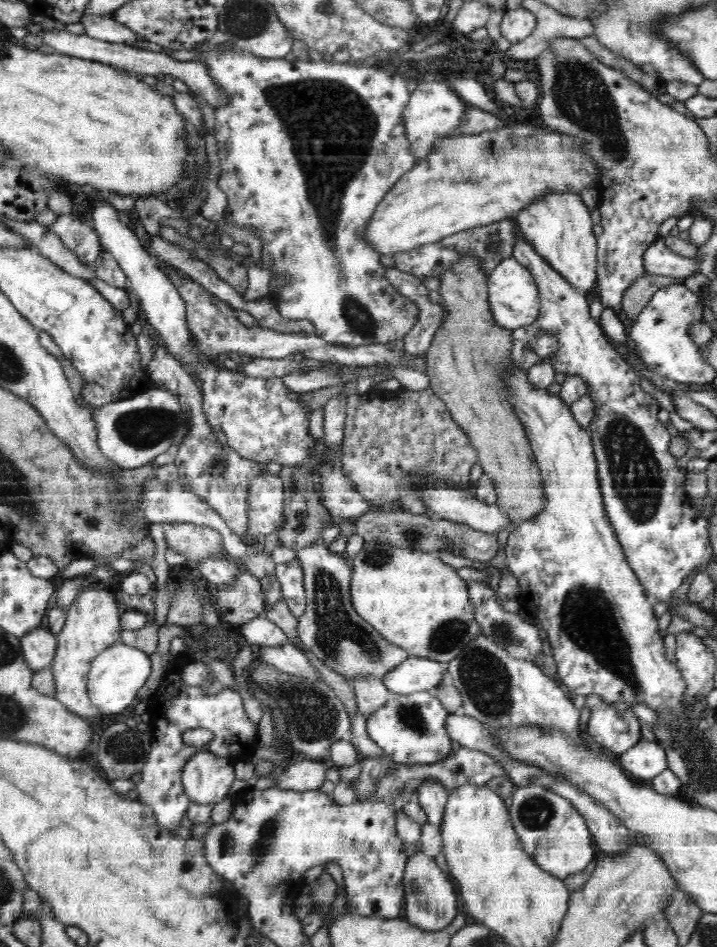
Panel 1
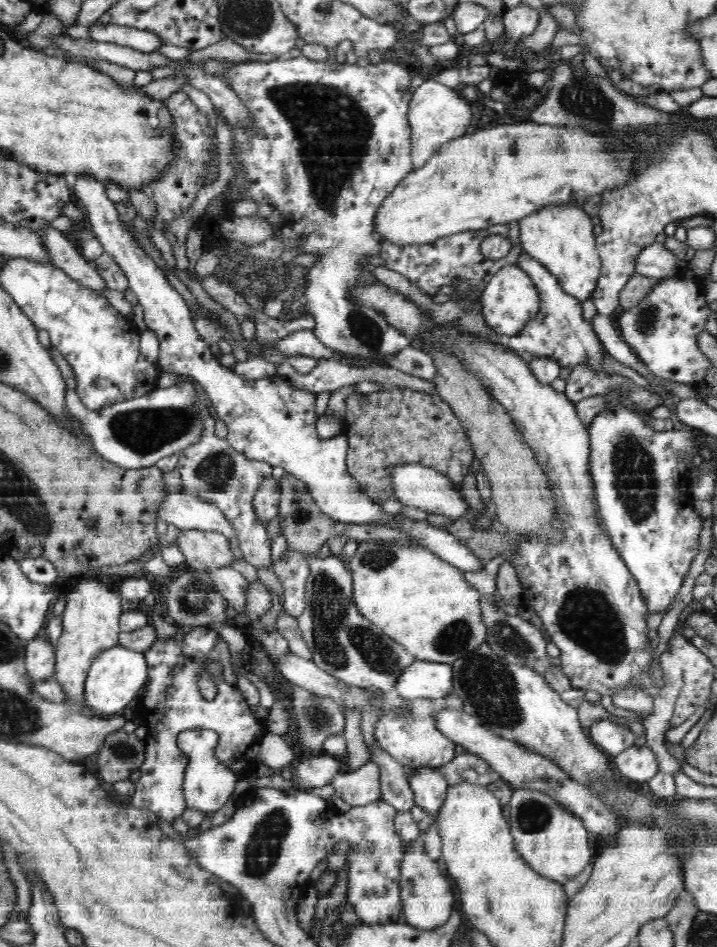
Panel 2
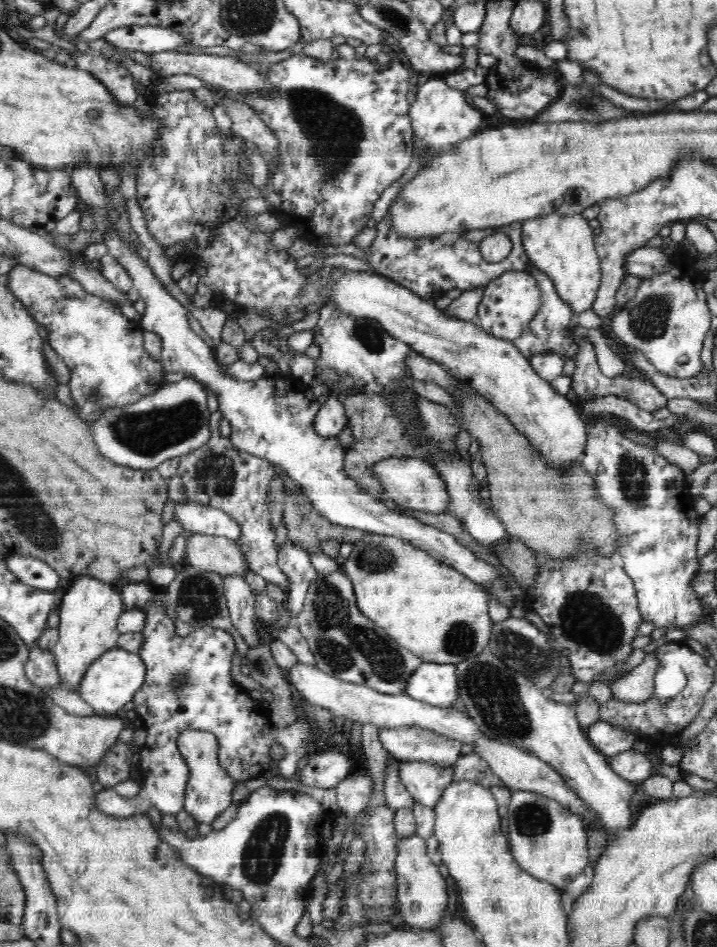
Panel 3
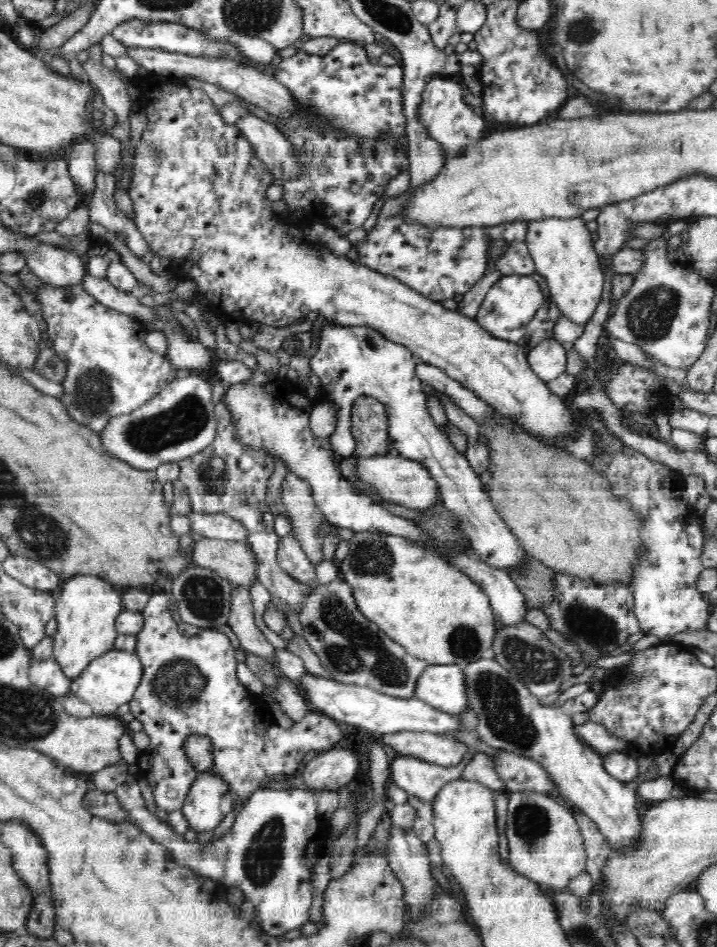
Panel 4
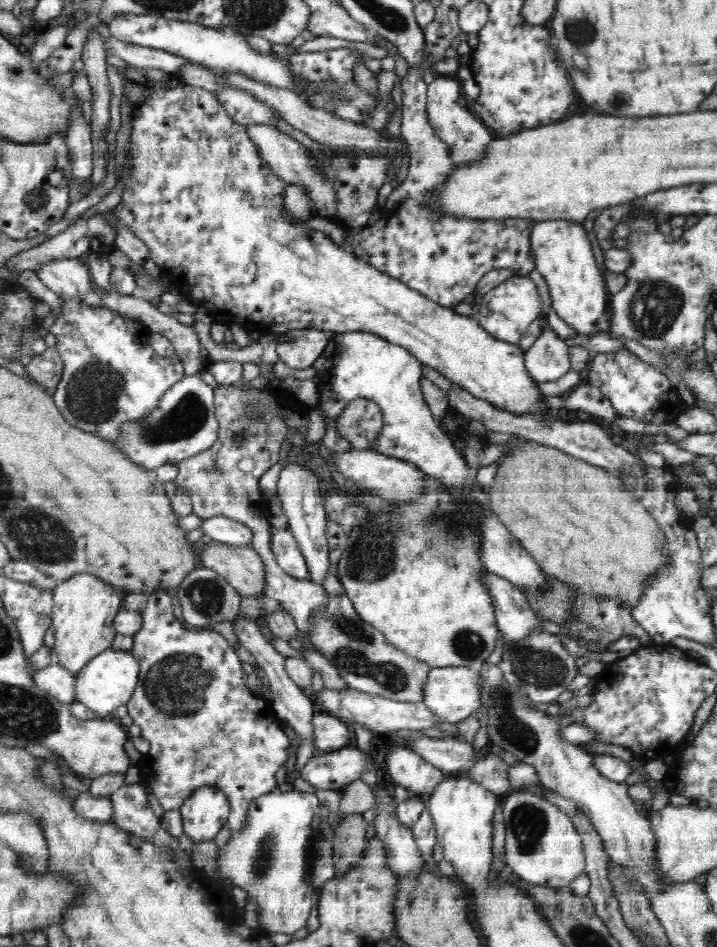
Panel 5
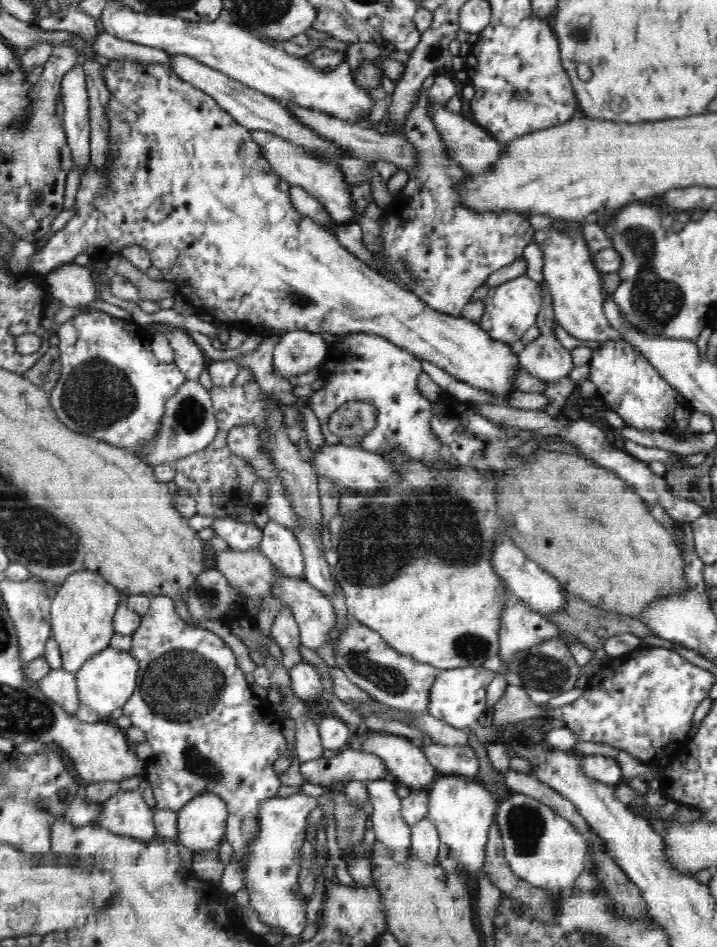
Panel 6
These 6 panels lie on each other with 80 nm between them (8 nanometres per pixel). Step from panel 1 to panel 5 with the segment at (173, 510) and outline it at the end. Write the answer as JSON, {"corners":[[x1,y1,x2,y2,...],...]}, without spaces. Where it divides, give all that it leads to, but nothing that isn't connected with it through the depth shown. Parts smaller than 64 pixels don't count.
{"corners":[[222,515,203,519,200,528,212,540,232,546,249,546,253,538,252,531,245,524]]}

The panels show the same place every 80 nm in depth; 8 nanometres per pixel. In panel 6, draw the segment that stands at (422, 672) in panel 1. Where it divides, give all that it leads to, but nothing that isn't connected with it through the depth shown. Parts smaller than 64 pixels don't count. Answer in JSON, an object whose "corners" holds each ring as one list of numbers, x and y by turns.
{"corners":[[483,666,439,670,432,690,430,690,429,714,446,721,456,728,471,729,478,727,478,720,486,714,486,694,488,685,495,677,495,672]]}

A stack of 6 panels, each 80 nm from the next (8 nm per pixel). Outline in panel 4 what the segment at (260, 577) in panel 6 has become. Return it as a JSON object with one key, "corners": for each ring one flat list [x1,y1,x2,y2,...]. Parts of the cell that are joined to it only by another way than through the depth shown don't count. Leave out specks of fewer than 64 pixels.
{"corners":[[204,537,194,542,193,564,210,568,236,587,252,588,258,579,255,558,245,541,232,542]]}

